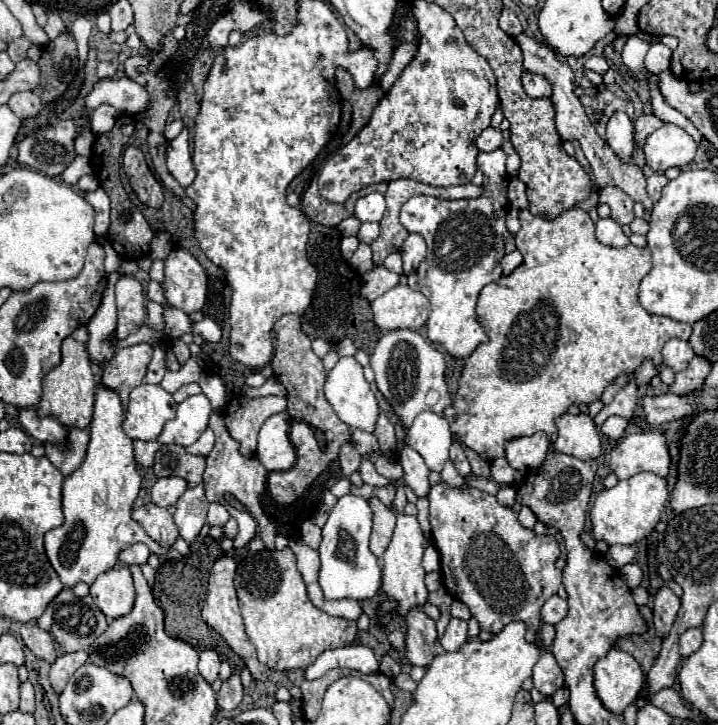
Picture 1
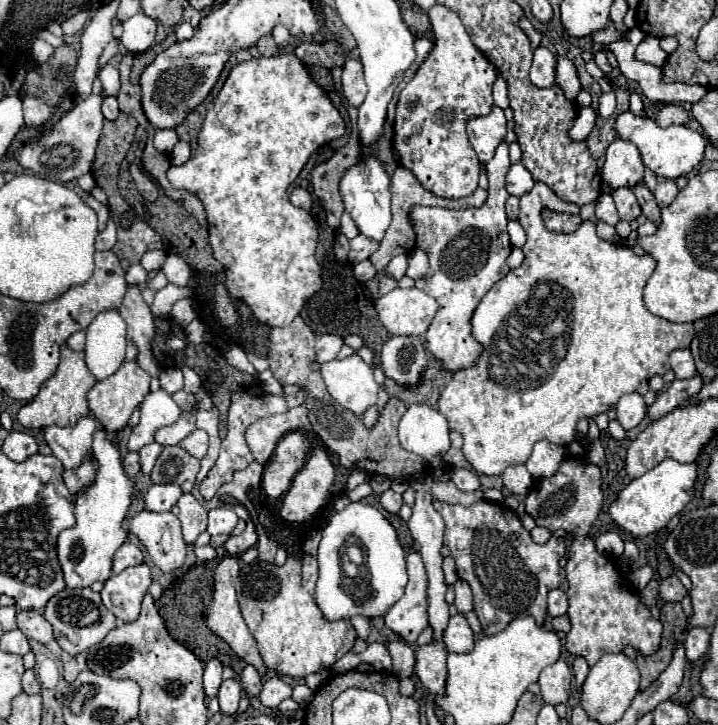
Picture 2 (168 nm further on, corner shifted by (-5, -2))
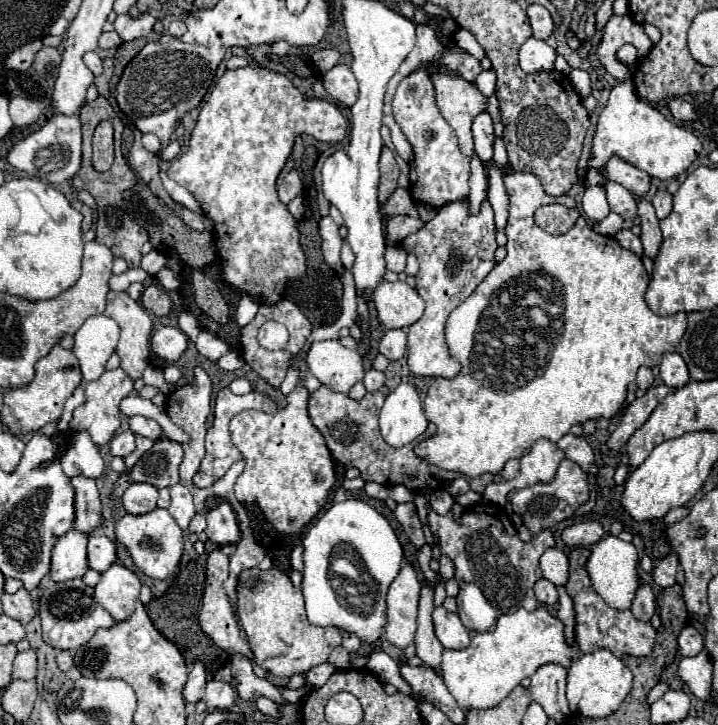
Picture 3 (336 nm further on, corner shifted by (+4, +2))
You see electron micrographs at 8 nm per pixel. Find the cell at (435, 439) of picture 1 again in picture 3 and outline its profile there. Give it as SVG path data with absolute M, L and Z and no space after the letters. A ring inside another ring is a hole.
M399 384L391 390L379 412L379 428L385 442L393 448L411 444L425 432L427 418L413 384Z

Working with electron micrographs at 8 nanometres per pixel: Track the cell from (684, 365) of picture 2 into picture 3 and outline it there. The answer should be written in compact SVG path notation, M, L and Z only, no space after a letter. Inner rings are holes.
M667 352L663 356L663 362L661 362L661 372L659 372L661 380L665 386L671 386L671 388L681 388L689 382L689 370L683 362L683 358L677 354L677 352Z

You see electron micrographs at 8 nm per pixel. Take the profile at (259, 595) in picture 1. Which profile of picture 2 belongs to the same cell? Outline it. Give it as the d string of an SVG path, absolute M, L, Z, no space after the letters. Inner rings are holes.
M288 556L284 566L270 562L242 562L236 588L246 626L256 638L260 656L270 670L292 678L304 678L322 668L332 668L356 642L356 630L348 620L326 620L314 598L304 592L300 560L294 556Z

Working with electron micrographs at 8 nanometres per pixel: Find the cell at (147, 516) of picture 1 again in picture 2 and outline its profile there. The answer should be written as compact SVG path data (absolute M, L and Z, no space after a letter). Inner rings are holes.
M138 512L128 530L140 538L154 564L164 570L176 570L186 560L186 542L182 540L180 520L172 512Z

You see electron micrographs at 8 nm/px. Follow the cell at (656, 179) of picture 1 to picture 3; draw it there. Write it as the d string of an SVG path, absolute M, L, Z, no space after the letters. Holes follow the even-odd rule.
M659 190L653 198L653 206L657 210L657 218L665 220L673 210L673 196L667 190Z

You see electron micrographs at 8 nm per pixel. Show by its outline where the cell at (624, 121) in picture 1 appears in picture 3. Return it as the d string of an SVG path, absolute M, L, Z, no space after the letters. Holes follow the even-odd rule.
M613 156L613 160L609 160L609 164L605 166L605 176L607 176L607 180L613 180L613 182L625 186L629 192L633 192L639 198L643 198L651 186L651 176L647 172L643 172L631 164L625 164L617 156Z

